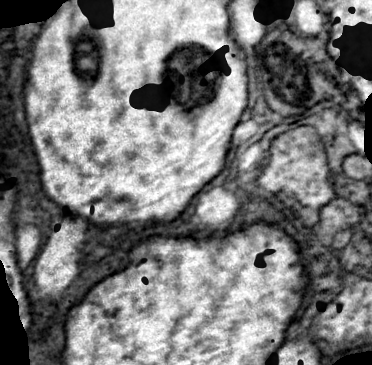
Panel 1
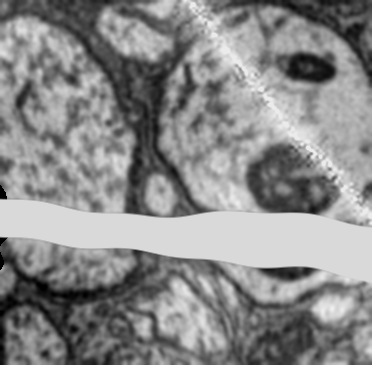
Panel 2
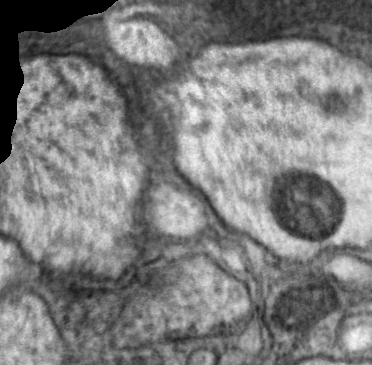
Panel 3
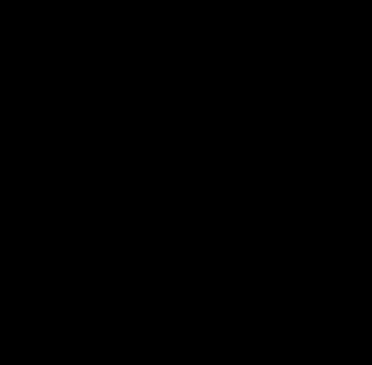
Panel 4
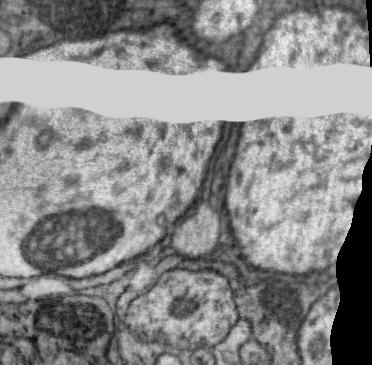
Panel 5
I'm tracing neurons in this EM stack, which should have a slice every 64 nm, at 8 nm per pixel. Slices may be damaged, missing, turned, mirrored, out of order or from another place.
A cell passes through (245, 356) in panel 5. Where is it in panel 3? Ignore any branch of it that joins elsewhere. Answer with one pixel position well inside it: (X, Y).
(193, 301)

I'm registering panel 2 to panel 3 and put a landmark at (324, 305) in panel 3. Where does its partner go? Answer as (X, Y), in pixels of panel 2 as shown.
(300, 344)

